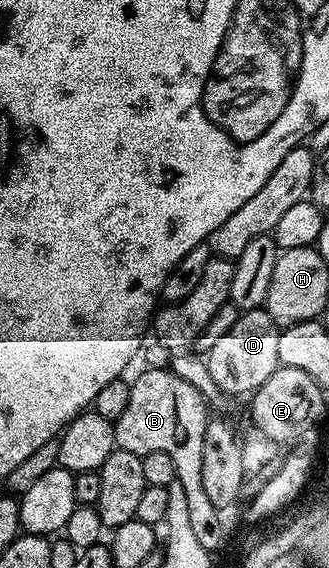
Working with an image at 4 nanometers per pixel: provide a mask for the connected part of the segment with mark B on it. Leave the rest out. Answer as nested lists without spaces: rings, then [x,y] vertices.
[[[171,369],[148,370],[140,374],[132,382],[128,390],[128,403],[120,415],[115,415],[114,425],[116,428],[116,444],[119,449],[126,452],[134,452],[138,455],[149,454],[150,452],[166,452],[170,460],[174,460],[176,469],[176,481],[182,483],[185,488],[186,504],[190,508],[190,525],[194,537],[202,543],[202,548],[209,552],[217,552],[224,546],[224,537],[230,532],[224,520],[220,518],[220,510],[214,508],[210,501],[210,495],[202,484],[202,440],[206,440],[206,424],[210,417],[208,411],[209,399],[194,384],[182,380],[182,376],[173,374]]]

